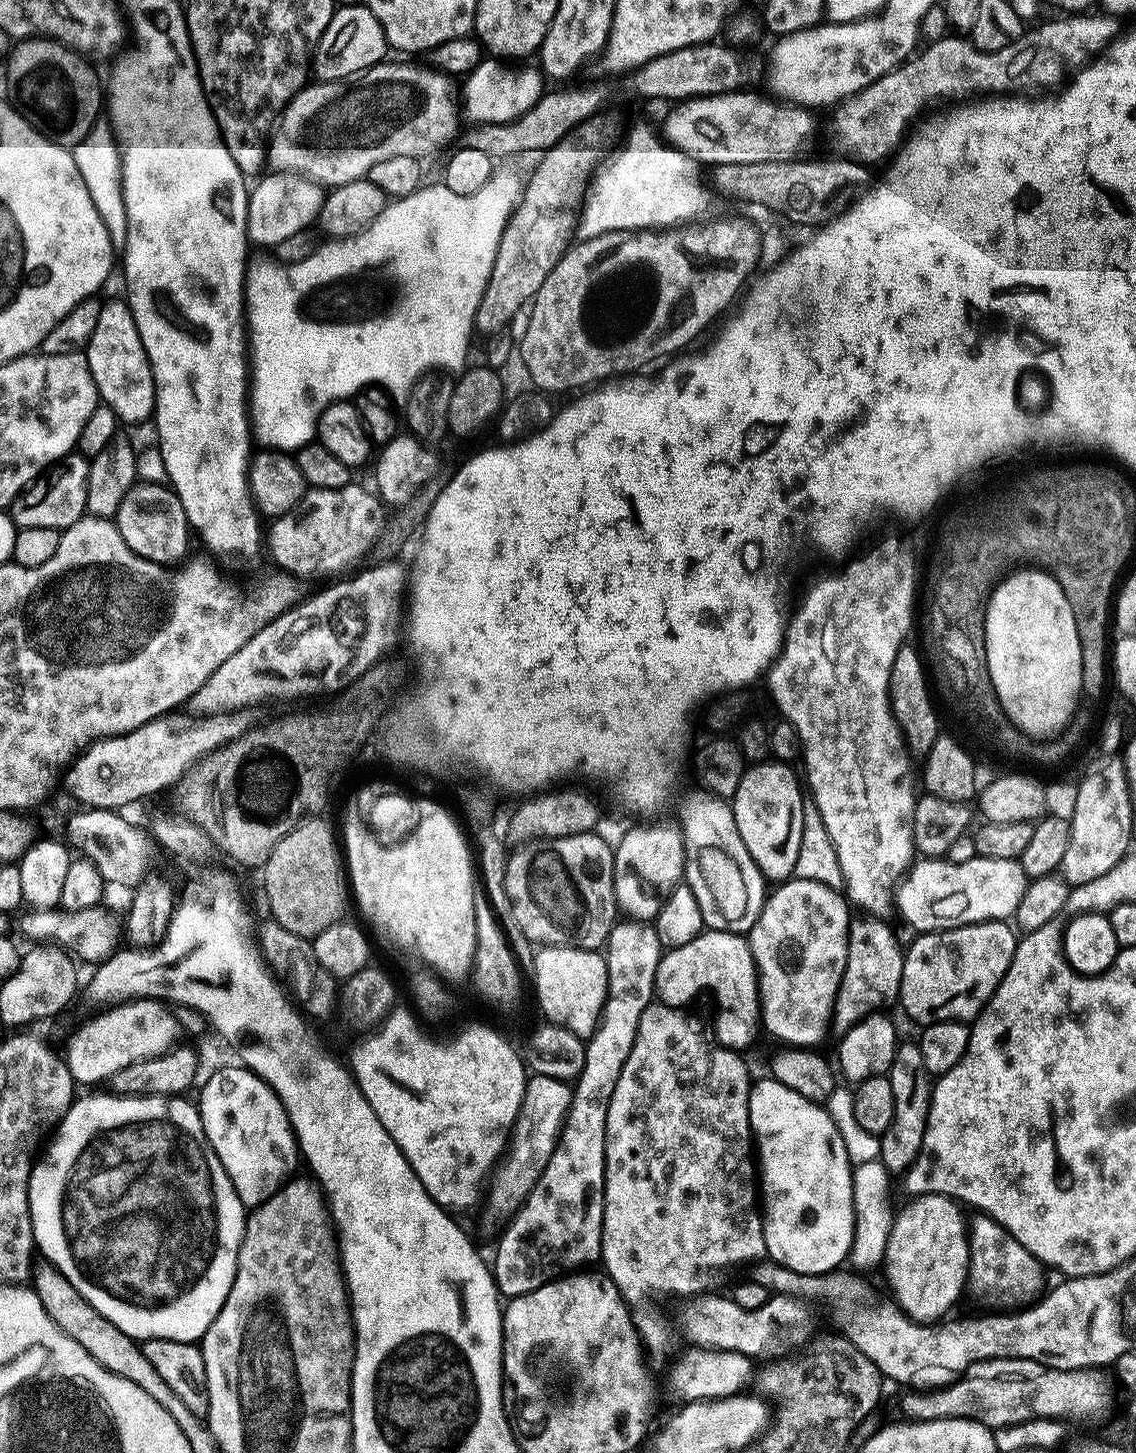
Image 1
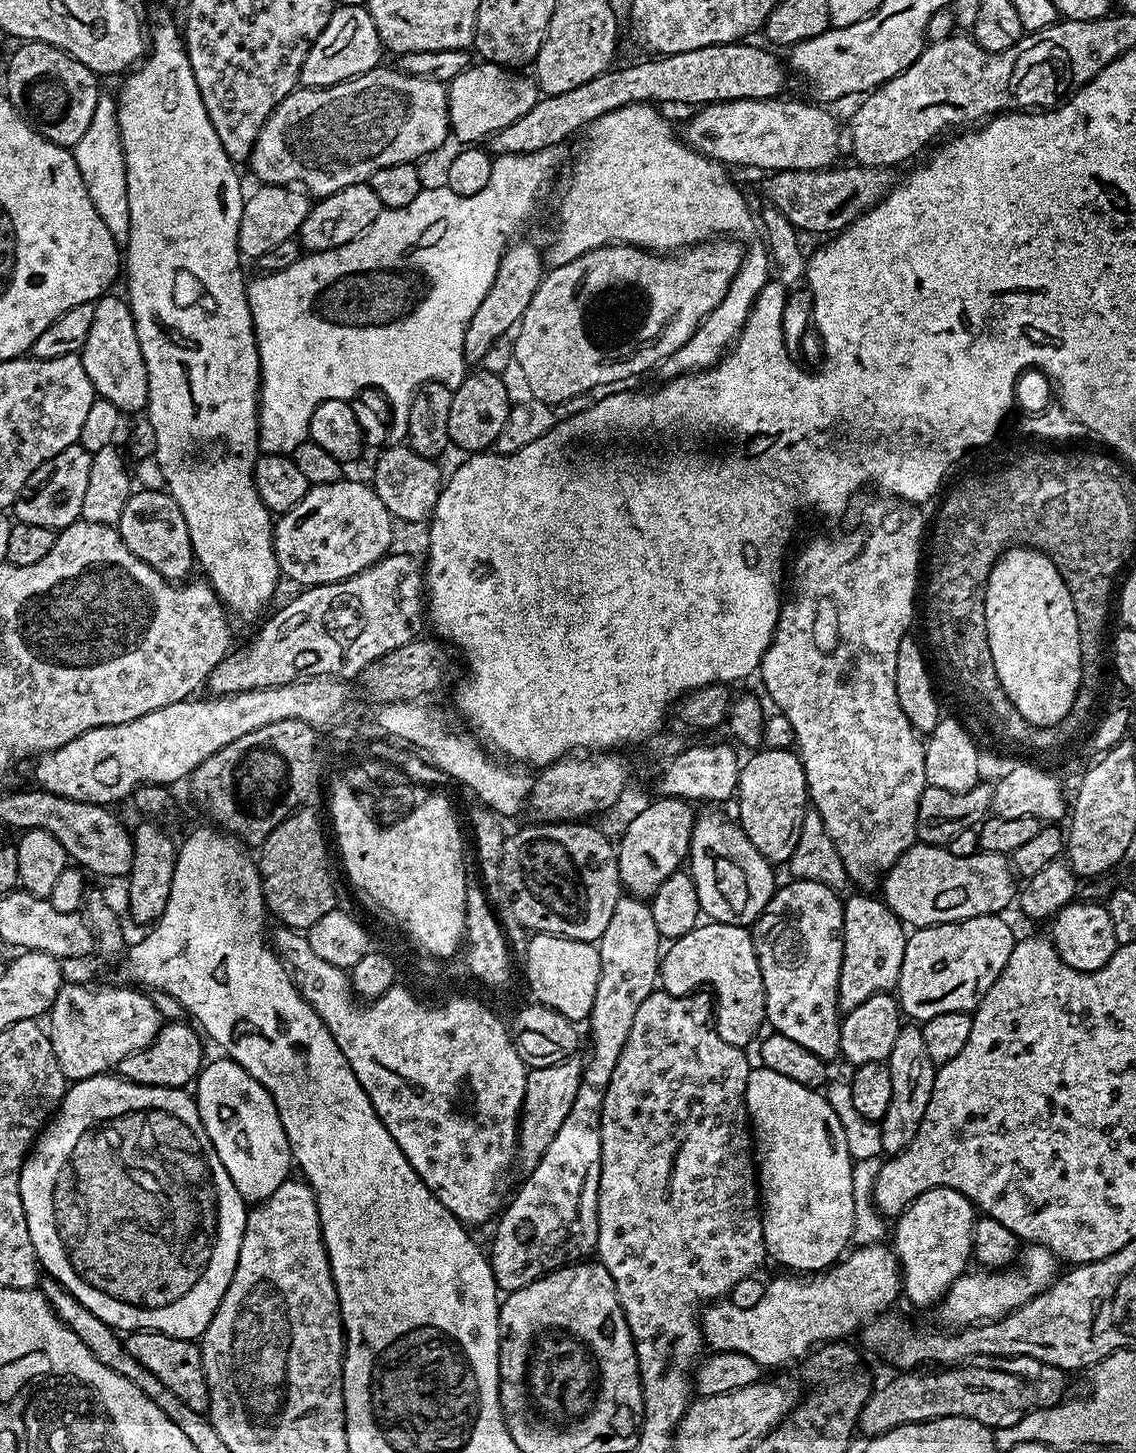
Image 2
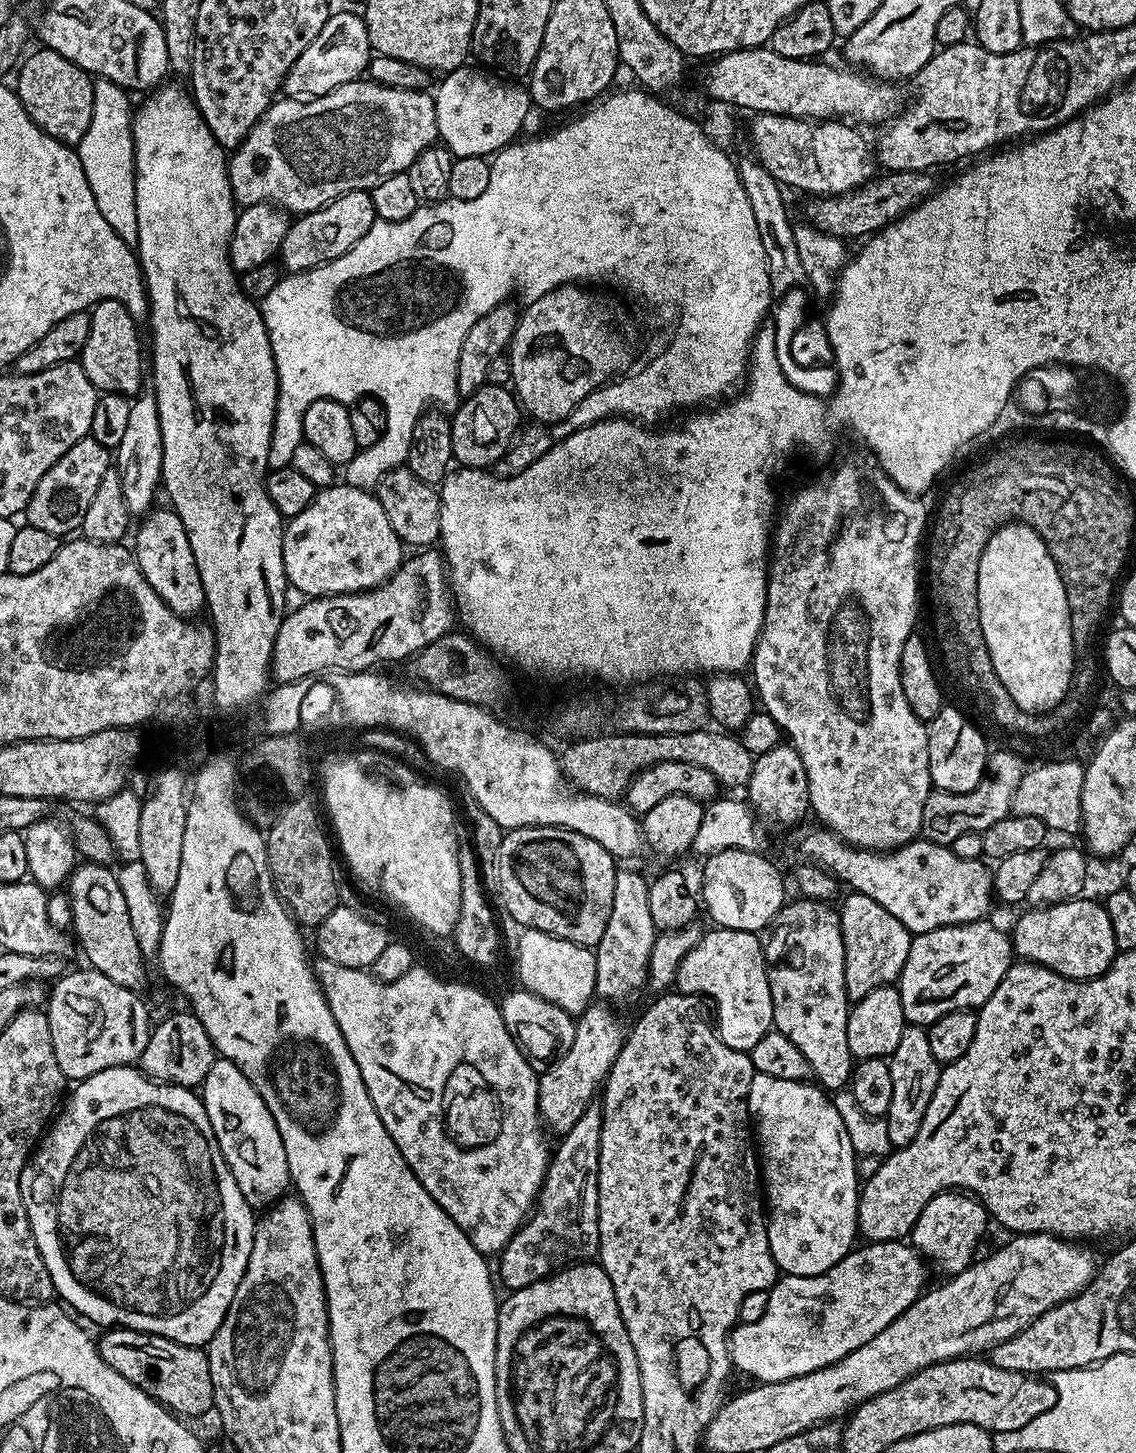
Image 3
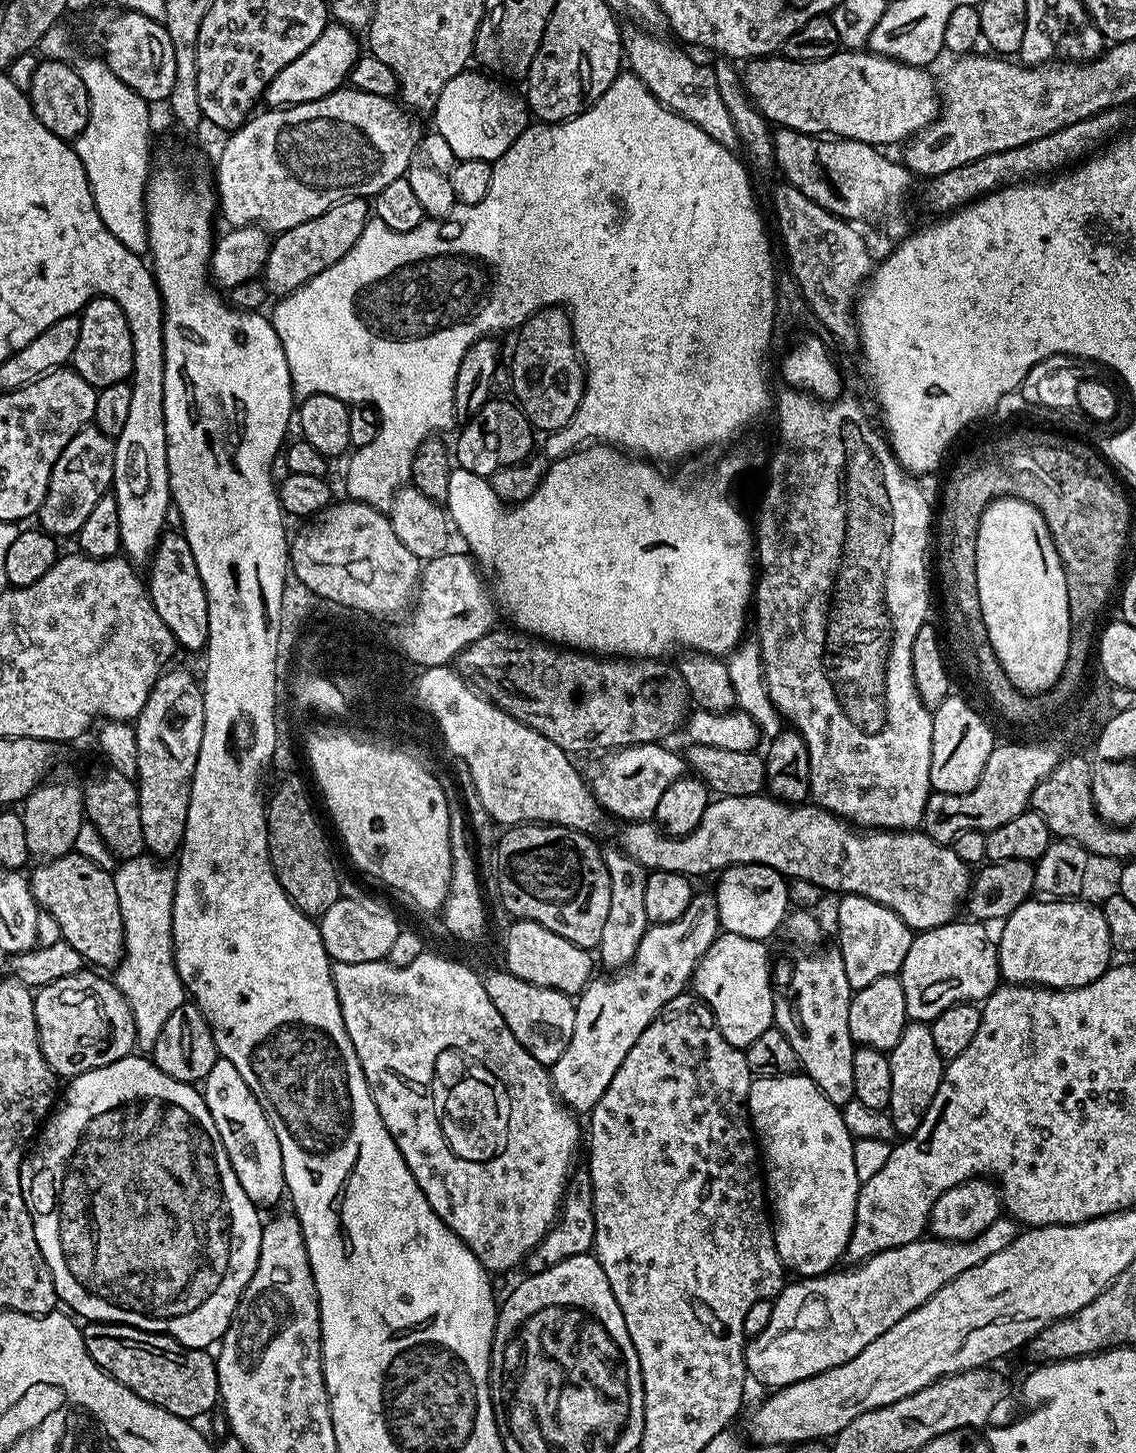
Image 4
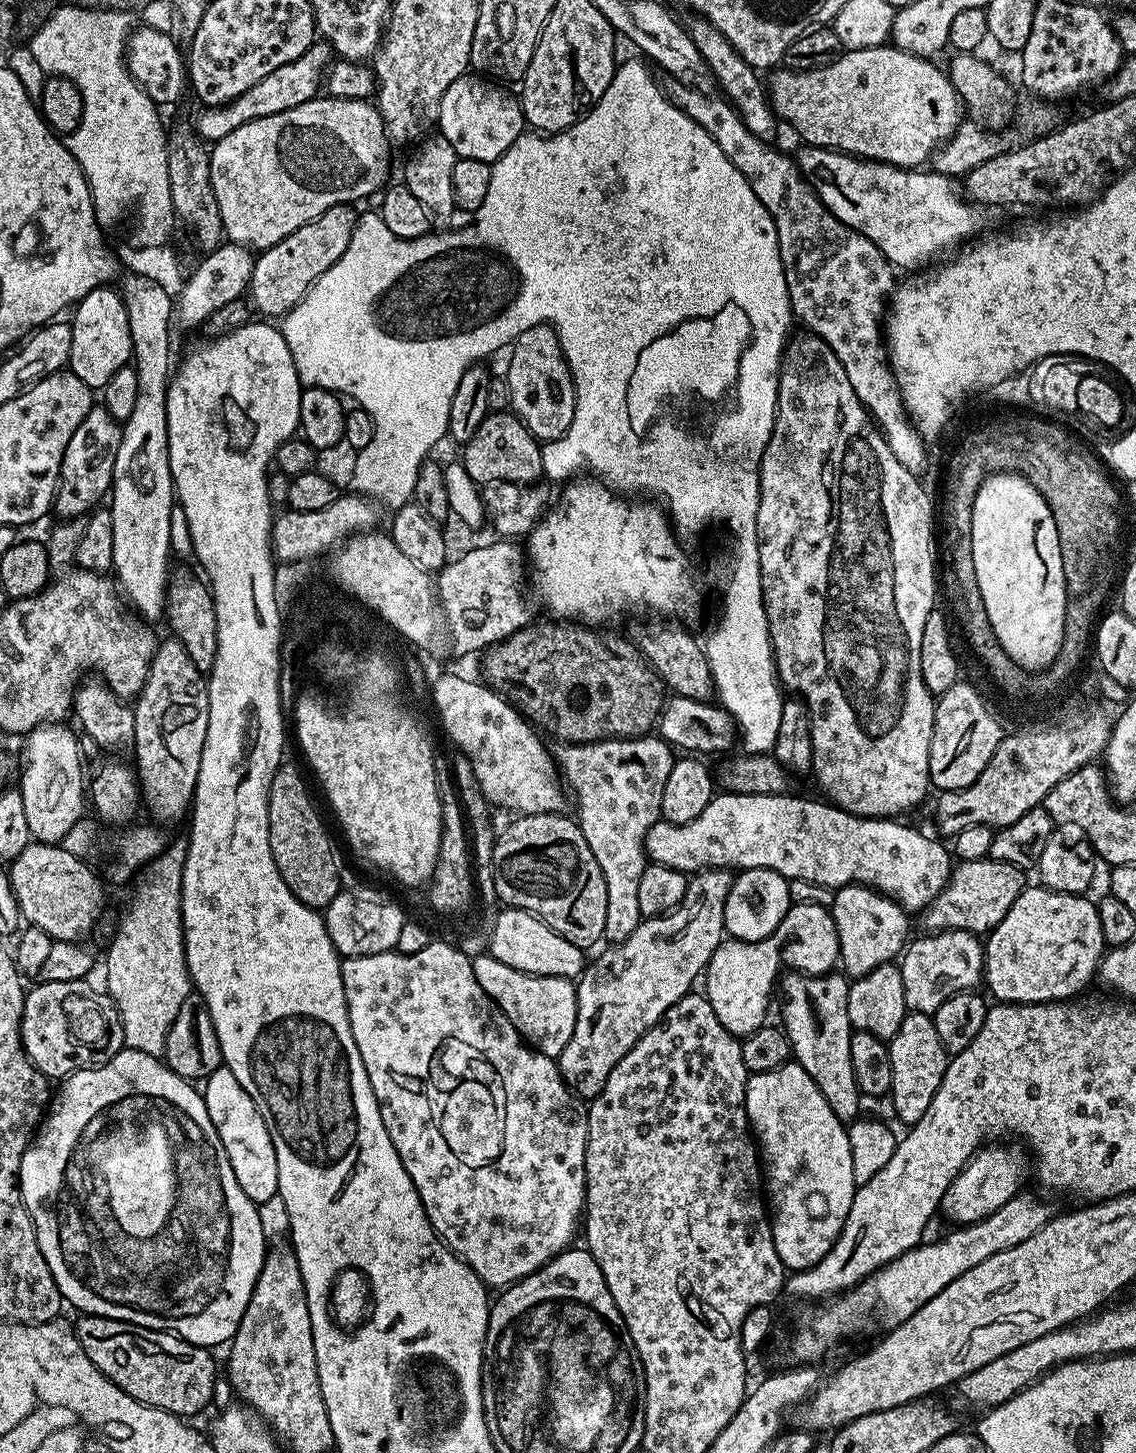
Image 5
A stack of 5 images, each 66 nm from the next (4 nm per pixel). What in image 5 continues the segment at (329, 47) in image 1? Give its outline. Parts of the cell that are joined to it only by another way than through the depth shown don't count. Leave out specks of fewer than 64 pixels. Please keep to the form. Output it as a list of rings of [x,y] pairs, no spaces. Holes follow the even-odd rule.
[[[313,43],[306,50],[306,54],[294,58],[294,62],[286,62],[286,66],[278,66],[278,70],[266,74],[262,82],[250,86],[246,94],[234,98],[228,104],[220,104],[217,108],[205,107],[204,113],[194,120],[197,136],[204,142],[215,142],[238,130],[238,126],[246,126],[246,122],[266,118],[270,114],[282,114],[282,110],[294,110],[294,106],[302,106],[302,102],[316,99],[333,56],[334,53],[327,43]]]

